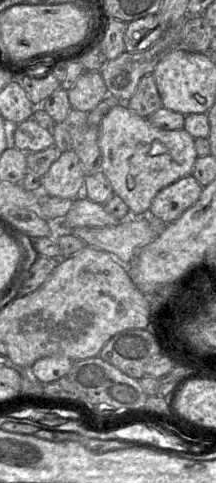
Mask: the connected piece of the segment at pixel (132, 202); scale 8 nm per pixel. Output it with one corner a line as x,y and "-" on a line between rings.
126,103
111,108
98,125
102,172
113,192
129,207
131,217
146,217
152,199
165,187
191,175
198,158
193,138
184,129
163,130
128,108

